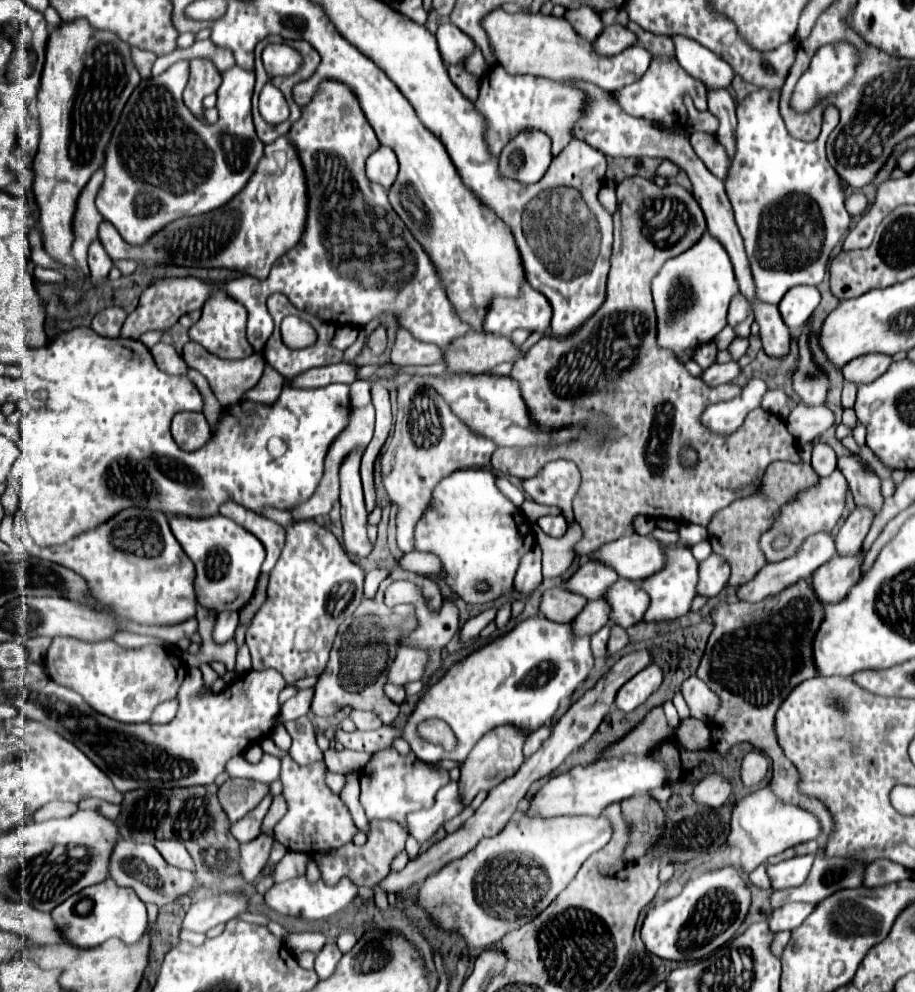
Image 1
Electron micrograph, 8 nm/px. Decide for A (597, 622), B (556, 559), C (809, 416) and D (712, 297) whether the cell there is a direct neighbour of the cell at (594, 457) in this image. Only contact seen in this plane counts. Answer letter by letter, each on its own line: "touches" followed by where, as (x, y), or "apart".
A: apart
B: touches (580, 539)
C: touches (790, 433)
D: touches (653, 302)

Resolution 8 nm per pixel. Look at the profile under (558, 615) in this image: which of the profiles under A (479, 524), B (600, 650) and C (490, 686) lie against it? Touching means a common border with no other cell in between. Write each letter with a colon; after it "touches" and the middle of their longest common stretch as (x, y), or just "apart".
A: apart
B: apart
C: touches (553, 620)

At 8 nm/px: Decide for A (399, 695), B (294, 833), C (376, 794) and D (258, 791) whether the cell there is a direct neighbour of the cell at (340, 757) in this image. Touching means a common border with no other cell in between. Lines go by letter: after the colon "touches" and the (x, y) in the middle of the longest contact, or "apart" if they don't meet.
A: apart
B: touches (325, 764)
C: touches (366, 763)
D: apart

